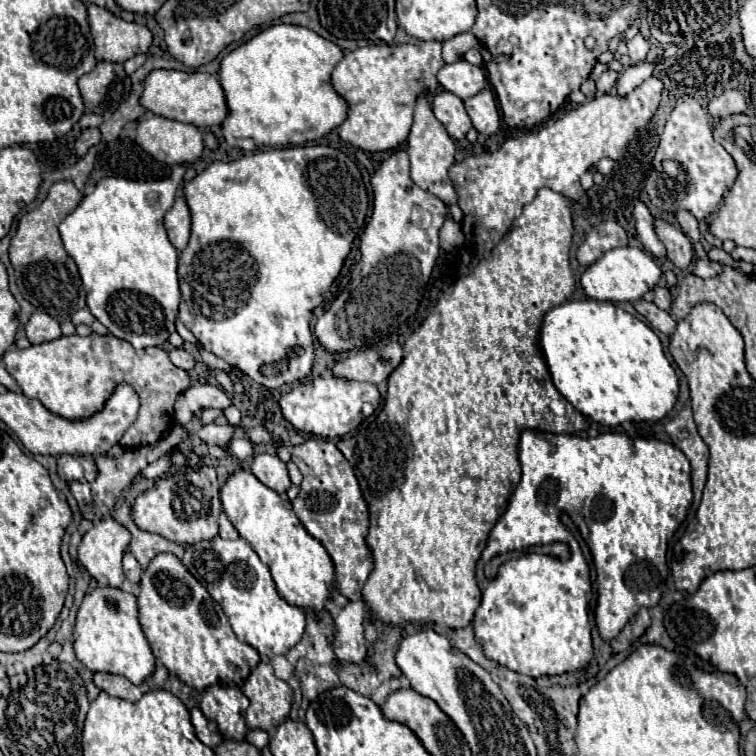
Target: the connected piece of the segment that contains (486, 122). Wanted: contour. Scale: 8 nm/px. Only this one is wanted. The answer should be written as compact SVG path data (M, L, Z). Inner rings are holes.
M487 87L481 93L477 93L475 97L465 101L467 113L473 121L473 127L483 133L483 135L495 135L501 127L501 117L499 117L499 109L497 109L497 101L493 95L493 89Z

